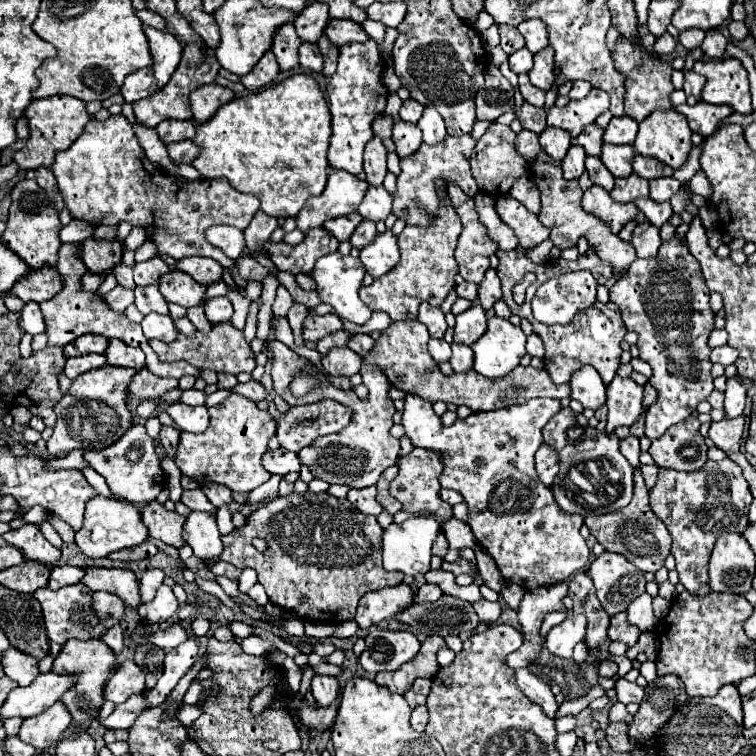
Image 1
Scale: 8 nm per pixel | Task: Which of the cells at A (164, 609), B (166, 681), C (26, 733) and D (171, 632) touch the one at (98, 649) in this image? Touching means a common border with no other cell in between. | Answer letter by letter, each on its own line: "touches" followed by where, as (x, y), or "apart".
A: apart
B: apart
C: touches (66, 710)
D: apart

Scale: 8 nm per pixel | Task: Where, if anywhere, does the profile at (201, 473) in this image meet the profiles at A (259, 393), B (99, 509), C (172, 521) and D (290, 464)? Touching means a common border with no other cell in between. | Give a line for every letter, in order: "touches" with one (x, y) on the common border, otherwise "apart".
A: touches (243, 397)
B: apart
C: apart
D: touches (263, 464)

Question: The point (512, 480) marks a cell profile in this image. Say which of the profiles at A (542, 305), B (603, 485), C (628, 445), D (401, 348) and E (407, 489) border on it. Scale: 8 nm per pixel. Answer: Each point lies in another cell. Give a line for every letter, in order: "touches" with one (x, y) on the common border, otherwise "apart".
A: apart
B: touches (559, 506)
C: apart
D: touches (517, 404)
E: touches (442, 461)

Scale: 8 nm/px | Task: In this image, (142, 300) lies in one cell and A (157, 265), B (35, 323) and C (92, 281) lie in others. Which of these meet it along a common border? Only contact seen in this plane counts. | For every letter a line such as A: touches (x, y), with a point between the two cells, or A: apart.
A: touches (147, 285)
B: apart
C: apart

